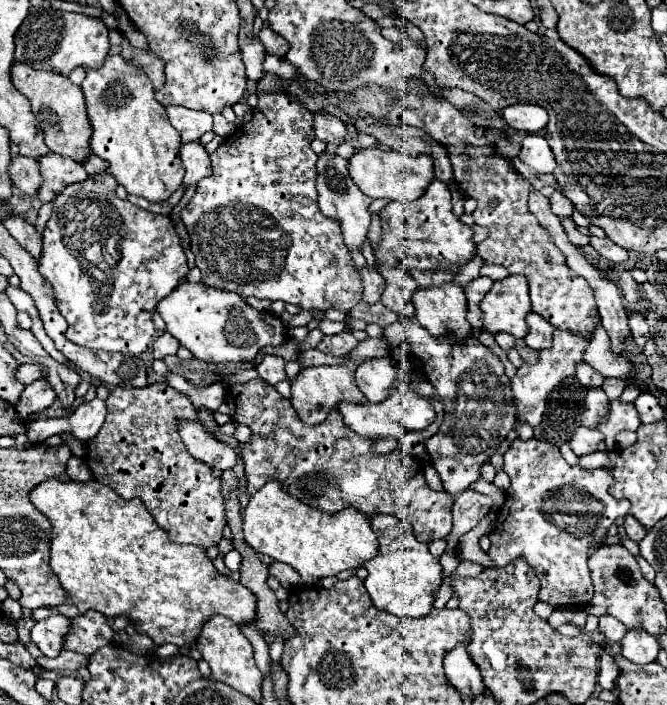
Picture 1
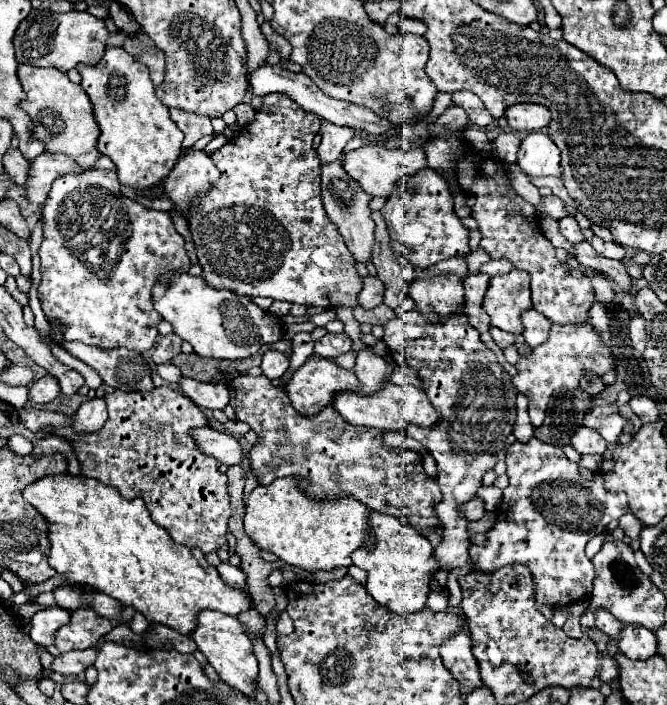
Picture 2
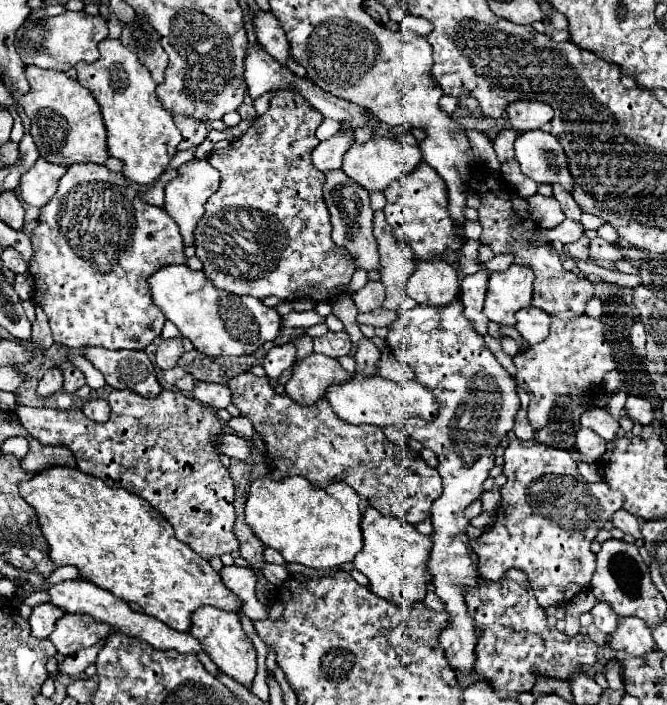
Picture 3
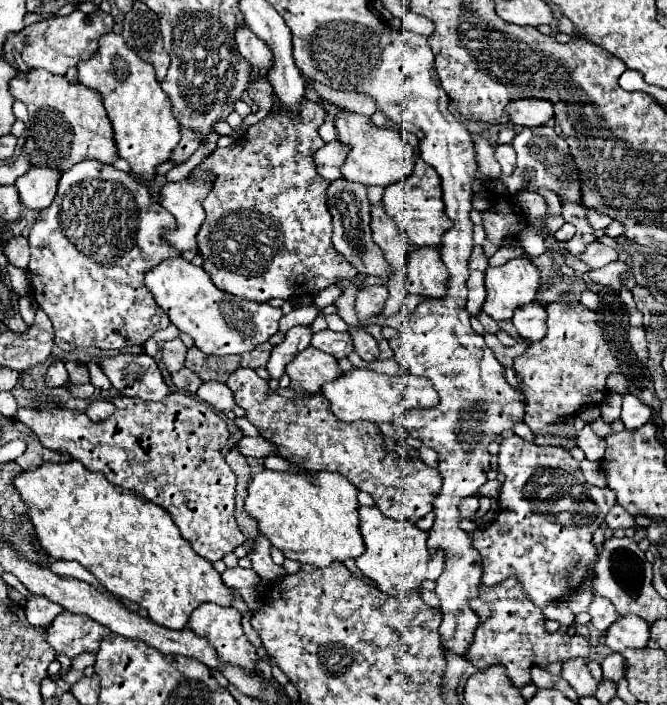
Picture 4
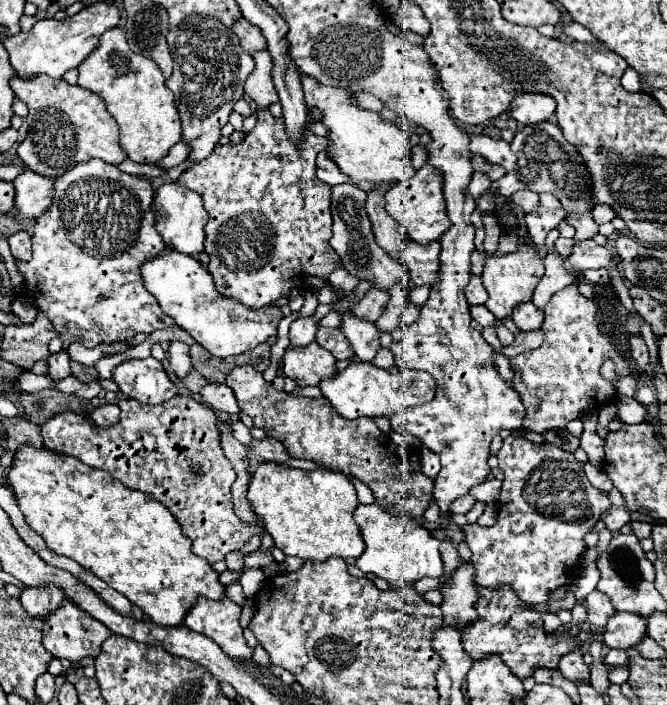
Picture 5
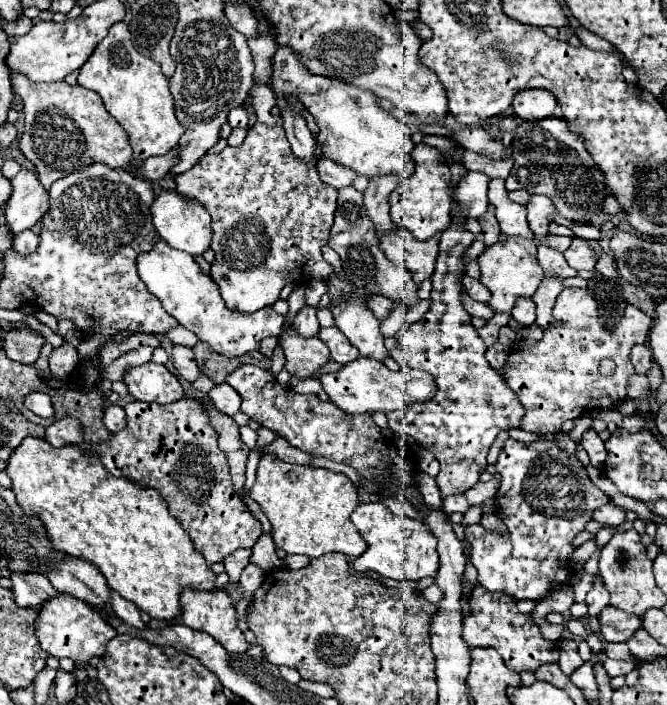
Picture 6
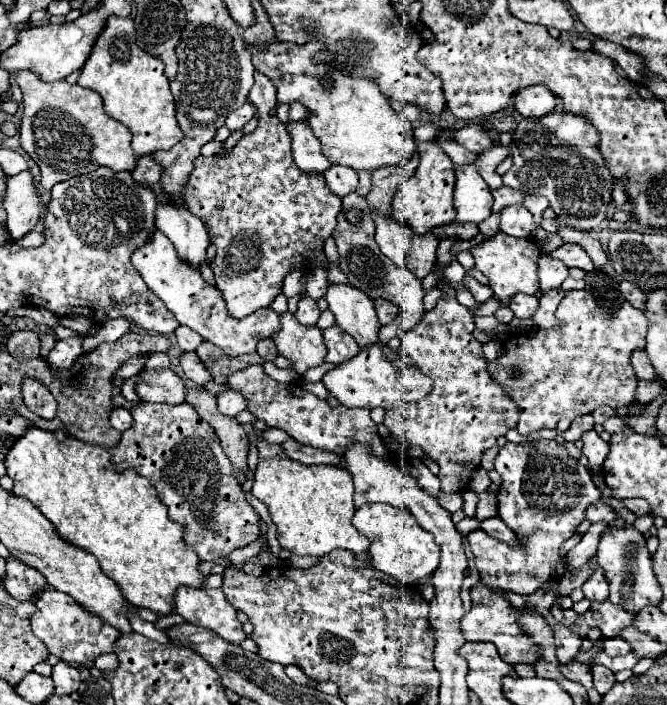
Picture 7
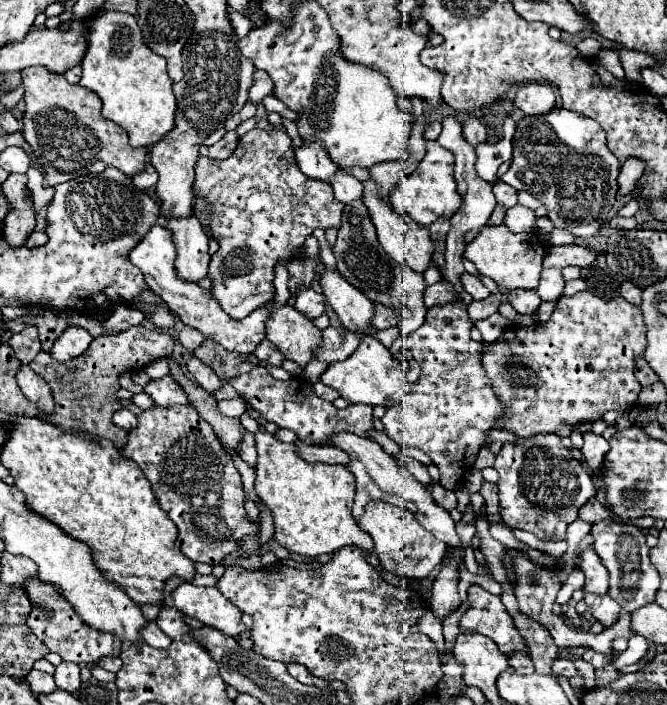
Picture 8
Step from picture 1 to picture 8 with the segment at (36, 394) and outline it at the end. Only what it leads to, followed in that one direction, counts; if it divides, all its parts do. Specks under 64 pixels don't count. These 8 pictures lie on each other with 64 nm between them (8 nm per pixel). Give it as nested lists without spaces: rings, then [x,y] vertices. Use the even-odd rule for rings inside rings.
[[[68,326],[62,336],[54,342],[50,354],[54,356],[56,362],[66,364],[68,360],[80,356],[92,342],[92,336],[84,330],[84,328],[76,328],[76,326]]]

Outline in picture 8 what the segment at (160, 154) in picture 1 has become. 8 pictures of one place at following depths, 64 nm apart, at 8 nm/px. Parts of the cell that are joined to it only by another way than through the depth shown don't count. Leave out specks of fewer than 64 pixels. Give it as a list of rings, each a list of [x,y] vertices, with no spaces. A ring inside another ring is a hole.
[[[100,12],[88,20],[88,50],[82,60],[82,78],[80,86],[96,92],[102,102],[102,114],[108,120],[124,126],[130,136],[130,146],[134,148],[150,148],[166,138],[166,134],[174,128],[174,112],[176,112],[176,98],[172,92],[172,80],[166,74],[166,60],[154,54],[142,42],[140,28],[136,18],[122,12]]]

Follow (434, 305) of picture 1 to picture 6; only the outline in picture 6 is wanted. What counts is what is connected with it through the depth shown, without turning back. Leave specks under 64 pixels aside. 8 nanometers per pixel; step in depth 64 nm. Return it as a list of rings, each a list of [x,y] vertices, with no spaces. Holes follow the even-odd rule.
[[[394,228],[394,232],[390,230],[388,234],[384,234],[380,240],[380,248],[384,250],[384,254],[394,262],[406,264],[416,284],[432,278],[438,256],[438,240],[430,238],[426,242],[420,242],[412,236],[412,232],[402,228]]]

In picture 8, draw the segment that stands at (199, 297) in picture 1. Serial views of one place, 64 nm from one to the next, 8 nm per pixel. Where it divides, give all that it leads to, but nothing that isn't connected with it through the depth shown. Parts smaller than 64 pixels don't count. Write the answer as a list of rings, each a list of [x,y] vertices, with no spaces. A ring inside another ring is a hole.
[[[156,224],[146,236],[144,240],[130,252],[130,262],[140,268],[140,272],[144,274],[144,280],[148,284],[148,288],[152,292],[156,292],[164,304],[186,324],[196,328],[198,332],[202,332],[206,338],[218,342],[220,346],[224,346],[228,352],[236,352],[236,354],[252,354],[254,348],[266,338],[266,320],[270,316],[270,310],[258,308],[254,310],[248,320],[234,320],[230,318],[220,304],[216,304],[216,298],[210,294],[210,290],[200,288],[200,284],[190,282],[190,280],[180,280],[180,276],[176,276],[176,268],[174,268],[174,260],[176,260],[176,248],[172,244],[172,236],[170,232],[166,232],[166,228],[162,228],[160,224]]]

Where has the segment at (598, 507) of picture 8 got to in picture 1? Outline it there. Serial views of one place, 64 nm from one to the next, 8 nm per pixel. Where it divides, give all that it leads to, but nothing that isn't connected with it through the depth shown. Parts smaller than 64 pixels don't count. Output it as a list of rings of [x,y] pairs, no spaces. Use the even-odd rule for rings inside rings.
[[[626,516],[626,520],[624,520],[624,530],[626,530],[628,538],[634,540],[636,544],[646,536],[646,528],[644,528],[636,518],[632,518],[632,516]]]

